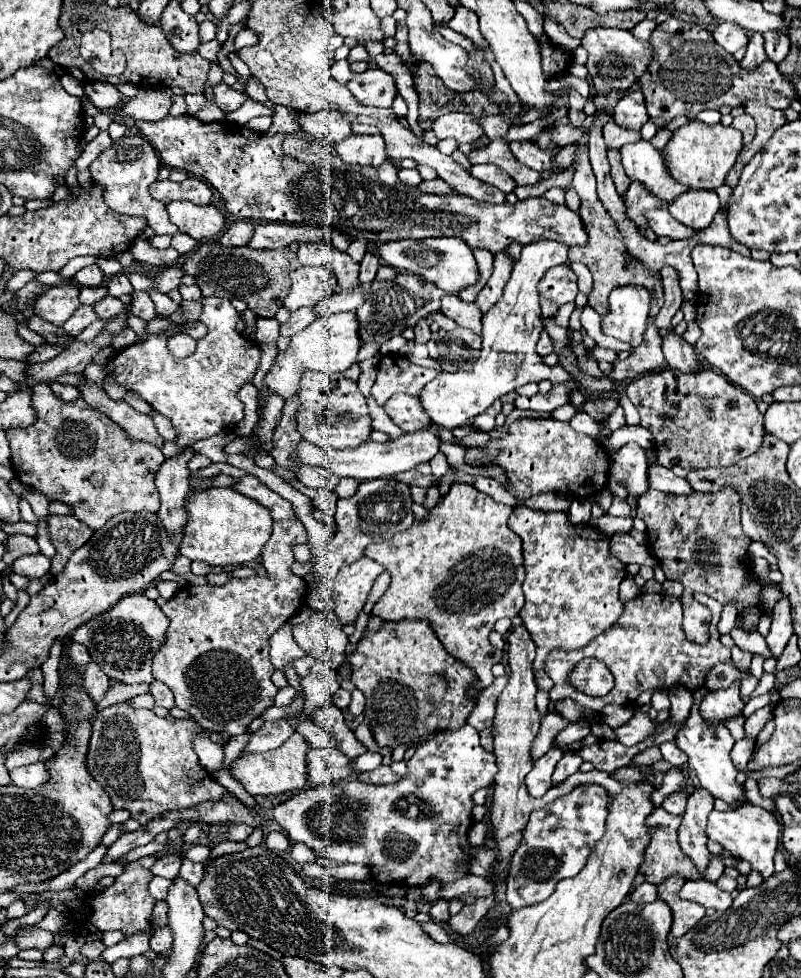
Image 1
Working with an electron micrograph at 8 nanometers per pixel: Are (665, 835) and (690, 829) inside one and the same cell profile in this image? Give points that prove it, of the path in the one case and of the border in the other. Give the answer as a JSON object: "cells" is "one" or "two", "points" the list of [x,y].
{"cells":"two","points":[[680,818],[677,825],[679,845],[694,860],[701,873]]}

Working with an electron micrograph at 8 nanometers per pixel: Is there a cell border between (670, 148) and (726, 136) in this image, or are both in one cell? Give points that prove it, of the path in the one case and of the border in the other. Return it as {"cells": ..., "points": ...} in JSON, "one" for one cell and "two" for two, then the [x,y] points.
{"cells":"one","points":[[699,151]]}

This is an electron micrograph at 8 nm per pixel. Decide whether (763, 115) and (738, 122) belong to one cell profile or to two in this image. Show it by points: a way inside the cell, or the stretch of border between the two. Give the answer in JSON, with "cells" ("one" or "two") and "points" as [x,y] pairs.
{"cells":"two","points":[[745,113],[751,115],[756,123],[755,138],[753,139],[753,141],[751,141],[751,144],[745,145]]}

